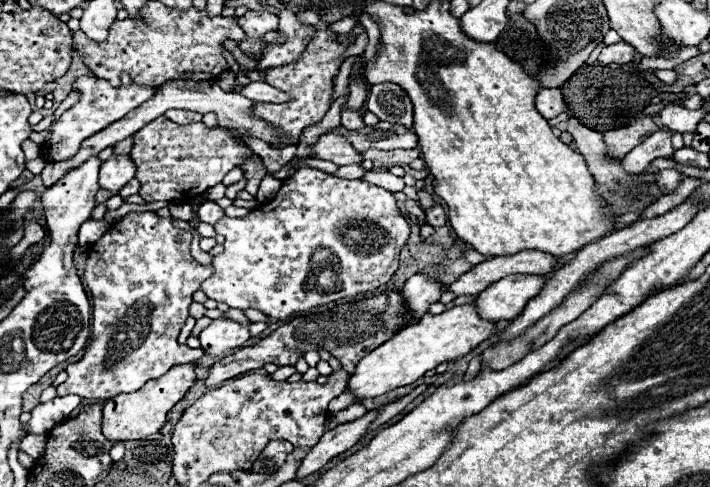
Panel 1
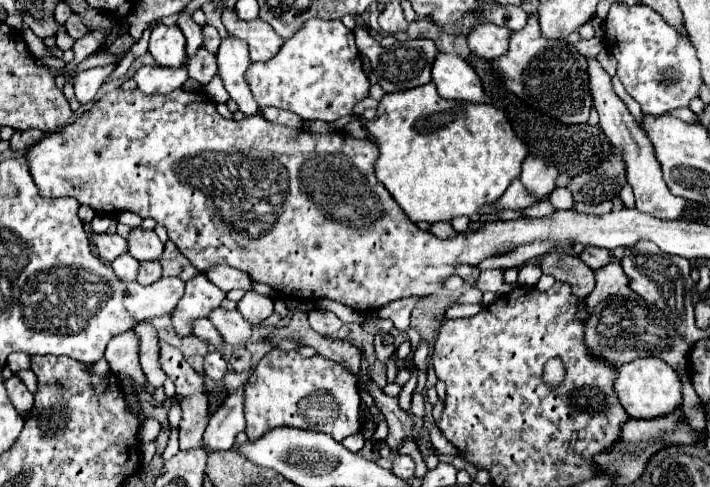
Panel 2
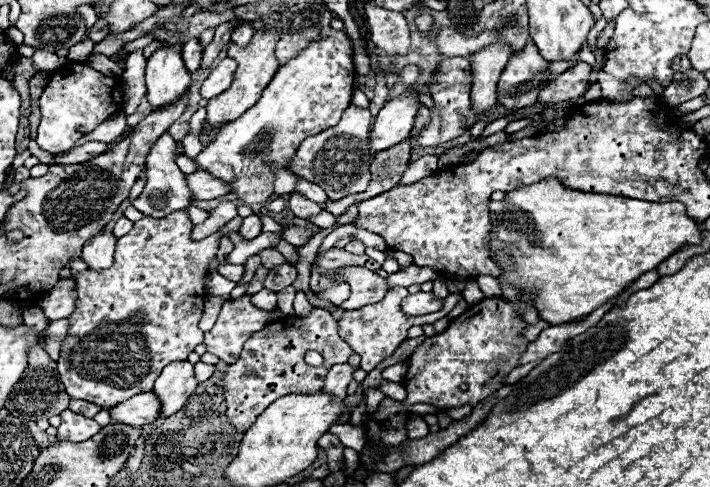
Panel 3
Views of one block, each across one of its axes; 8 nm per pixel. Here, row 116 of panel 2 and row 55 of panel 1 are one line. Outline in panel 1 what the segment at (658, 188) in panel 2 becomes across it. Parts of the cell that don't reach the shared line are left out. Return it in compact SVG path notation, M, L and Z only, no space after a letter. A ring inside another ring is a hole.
M626 42L604 46L598 56L600 64L628 64L632 60L634 60L634 48Z

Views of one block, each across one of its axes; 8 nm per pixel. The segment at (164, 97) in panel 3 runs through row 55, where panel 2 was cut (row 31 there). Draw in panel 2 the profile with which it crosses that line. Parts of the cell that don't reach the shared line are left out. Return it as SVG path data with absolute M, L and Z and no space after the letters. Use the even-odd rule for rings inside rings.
M156 26L148 50L156 64L164 68L182 68L186 62L186 38L178 26Z

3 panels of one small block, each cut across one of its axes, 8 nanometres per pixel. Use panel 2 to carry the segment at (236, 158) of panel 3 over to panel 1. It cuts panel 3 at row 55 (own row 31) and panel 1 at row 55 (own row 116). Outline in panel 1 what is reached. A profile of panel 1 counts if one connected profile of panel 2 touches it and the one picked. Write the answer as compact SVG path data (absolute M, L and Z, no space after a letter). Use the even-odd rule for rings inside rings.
M314 10L298 12L298 18L316 28L314 40L300 54L298 62L264 70L266 82L270 82L270 86L278 86L280 90L286 90L290 96L294 96L294 100L286 102L286 104L254 104L254 114L258 114L258 118L264 118L266 122L282 128L288 134L282 140L282 146L278 146L278 148L284 148L288 144L298 144L302 130L324 118L324 114L328 112L328 100L330 100L330 94L332 94L332 80L338 74L338 68L342 64L340 56L350 46L350 44L336 44L334 42L336 34L330 30L330 24L326 24L318 18L318 12L314 12Z

